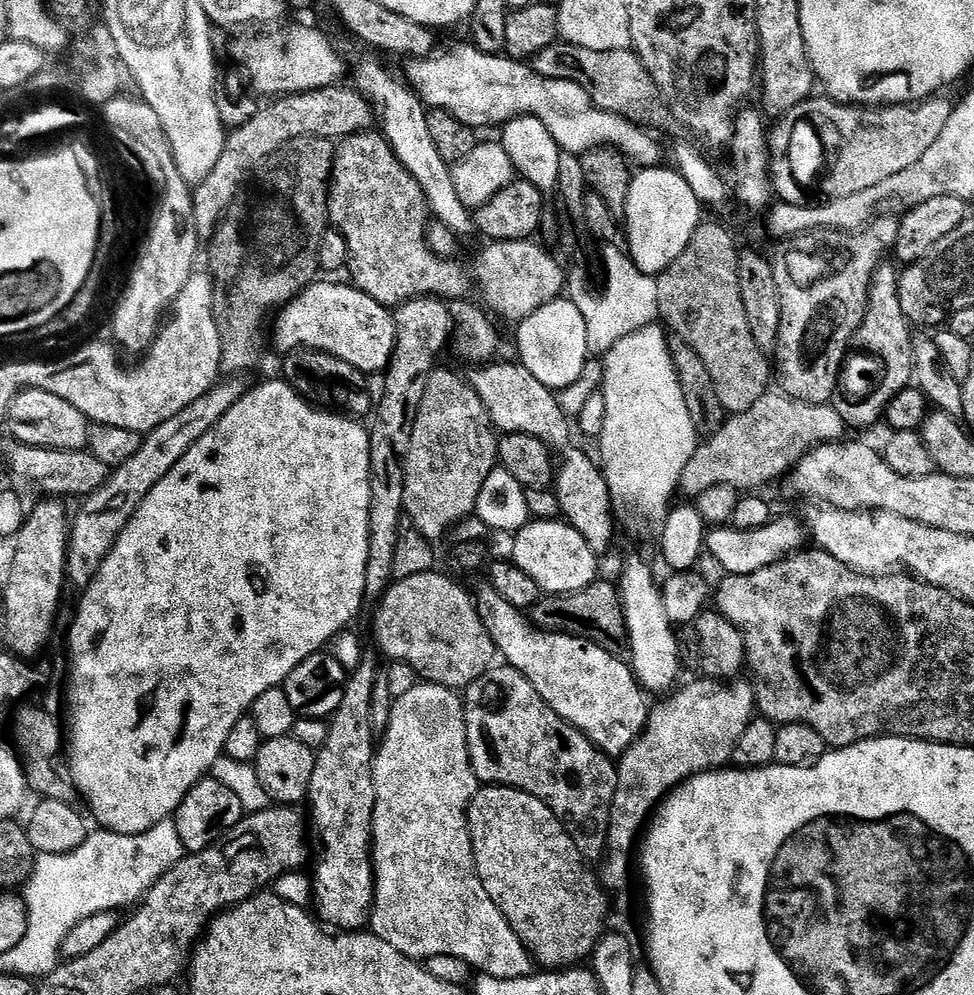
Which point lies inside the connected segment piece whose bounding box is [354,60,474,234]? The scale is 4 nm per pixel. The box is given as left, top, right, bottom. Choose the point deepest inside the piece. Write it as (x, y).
(396, 105)

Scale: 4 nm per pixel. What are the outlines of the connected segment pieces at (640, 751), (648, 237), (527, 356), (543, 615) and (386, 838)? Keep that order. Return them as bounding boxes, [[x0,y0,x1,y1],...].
[[602,678,756,876],[622,167,702,278],[515,298,590,390],[530,582,626,650],[370,682,508,962]]

